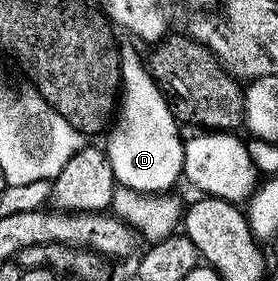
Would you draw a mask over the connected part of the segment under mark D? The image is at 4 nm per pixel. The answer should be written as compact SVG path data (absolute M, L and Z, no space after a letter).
M123 43L120 48L120 55L122 57L122 82L120 85L120 99L116 104L116 115L112 121L112 127L109 129L108 137L110 136L110 141L107 144L104 144L104 151L106 157L110 160L110 165L112 166L112 174L114 175L115 181L123 188L131 188L137 192L144 192L147 194L166 194L171 191L170 188L173 186L177 180L180 180L182 176L182 163L184 162L184 150L182 149L184 143L183 133L178 133L178 128L180 129L179 121L174 115L174 109L172 107L171 101L168 99L165 92L156 81L152 78L150 69L148 67L147 61L144 59L144 56L141 56L136 49L133 48L130 44Z

